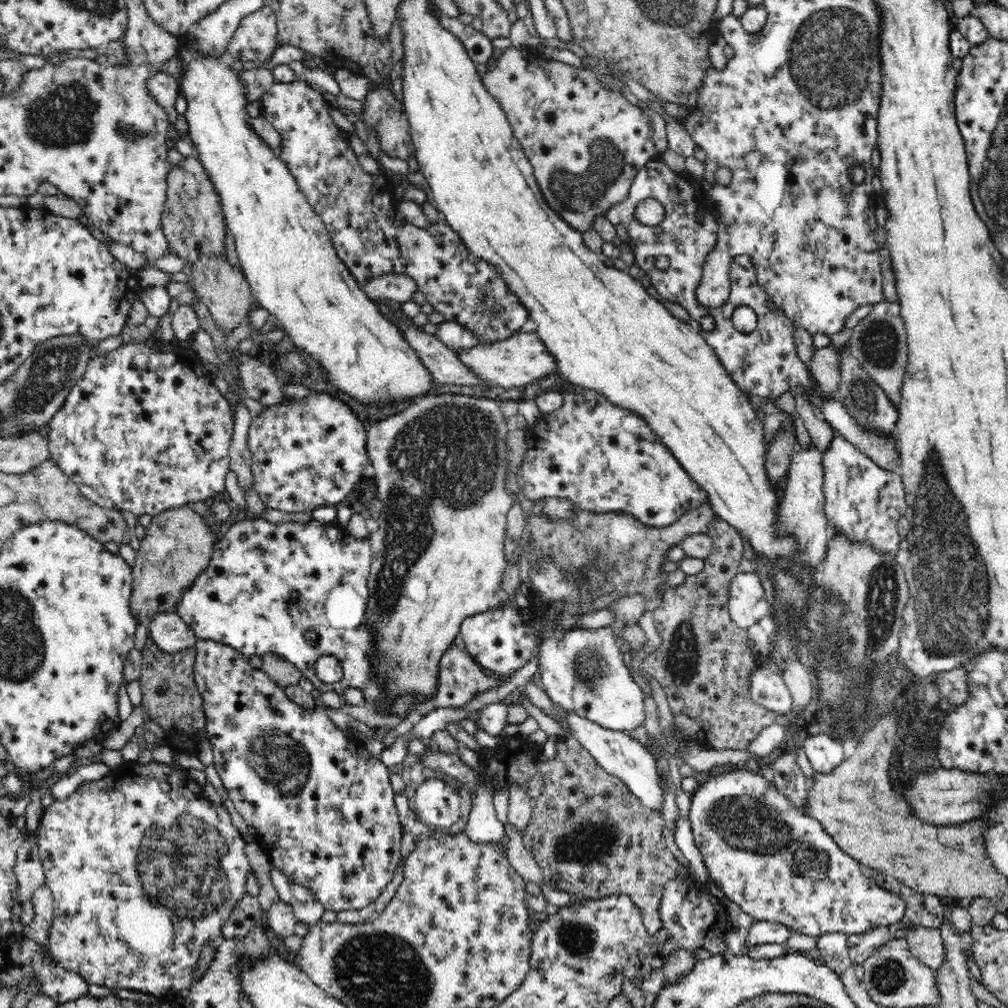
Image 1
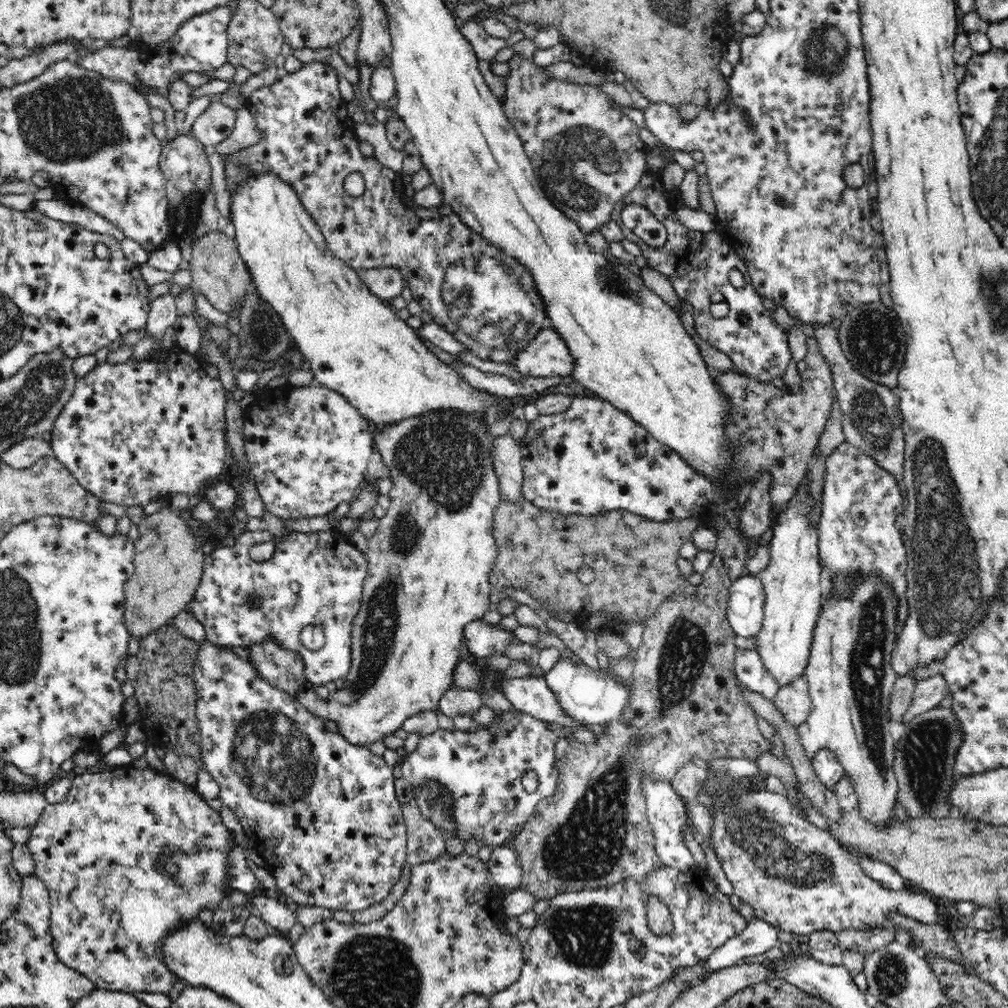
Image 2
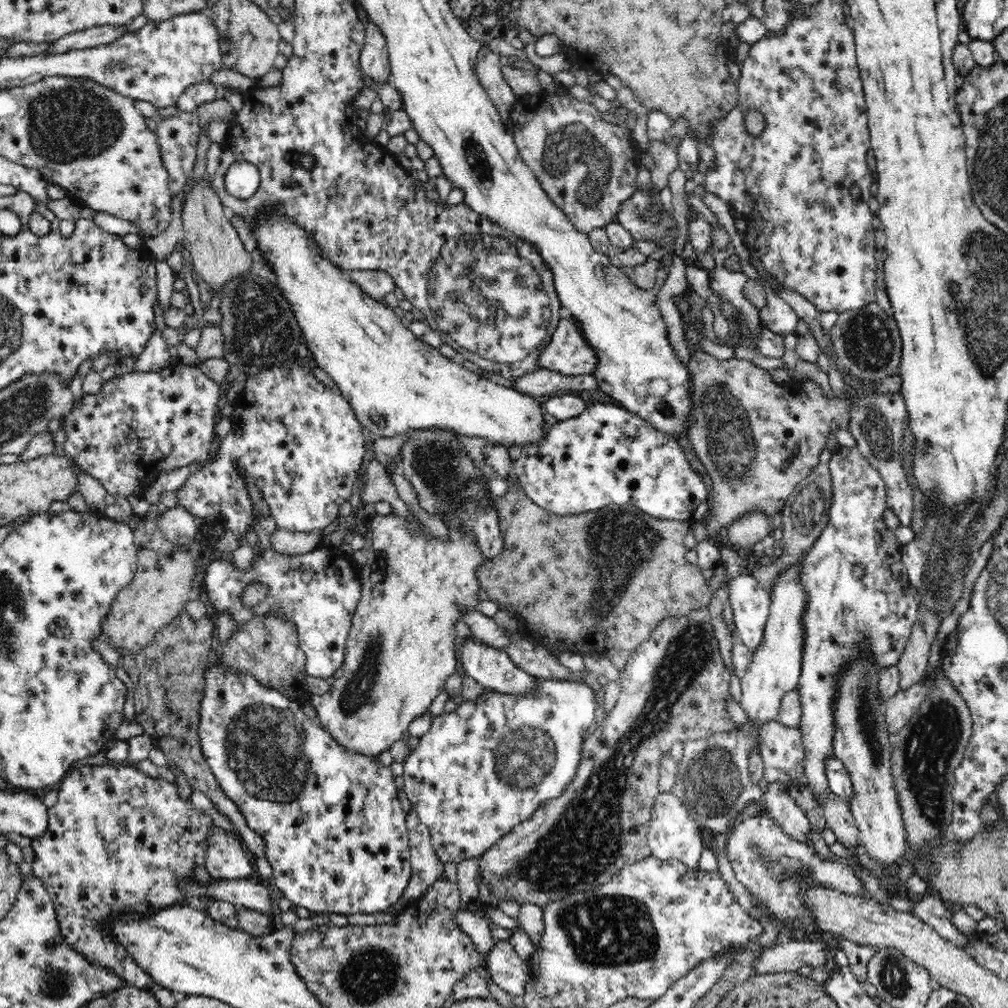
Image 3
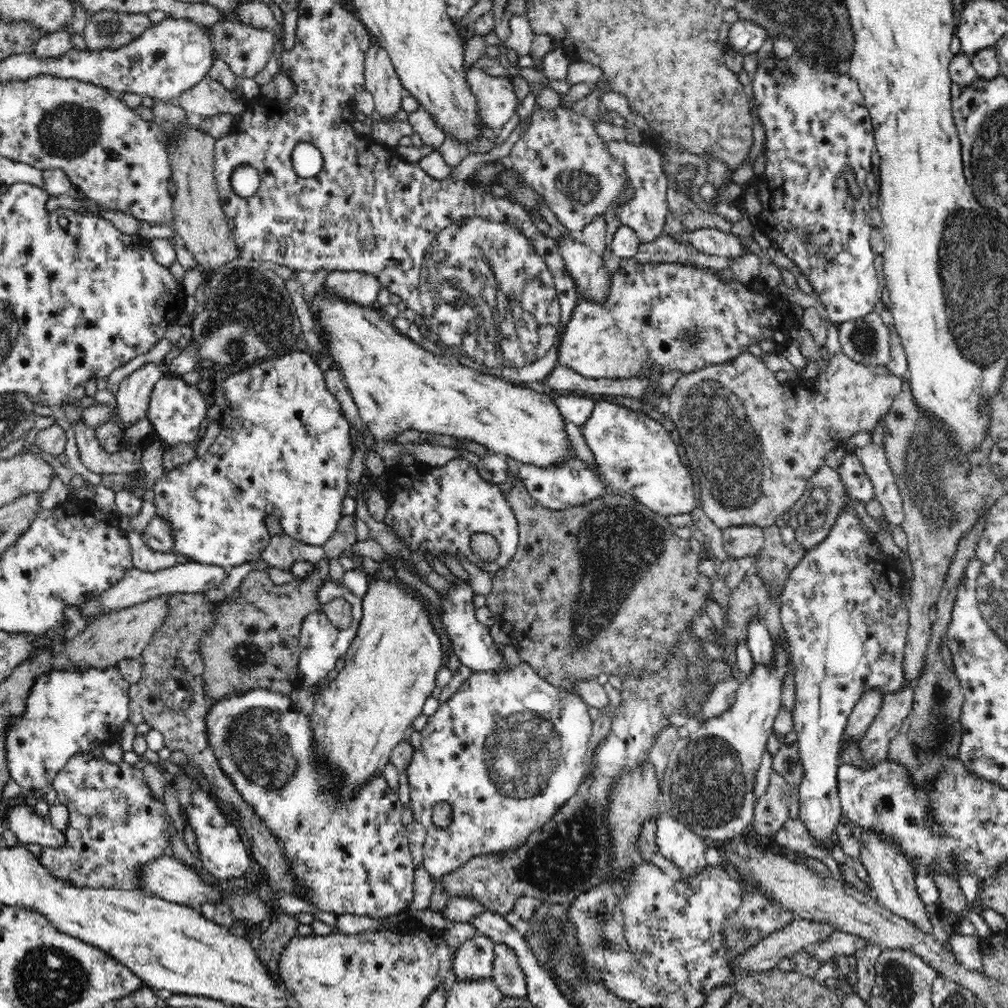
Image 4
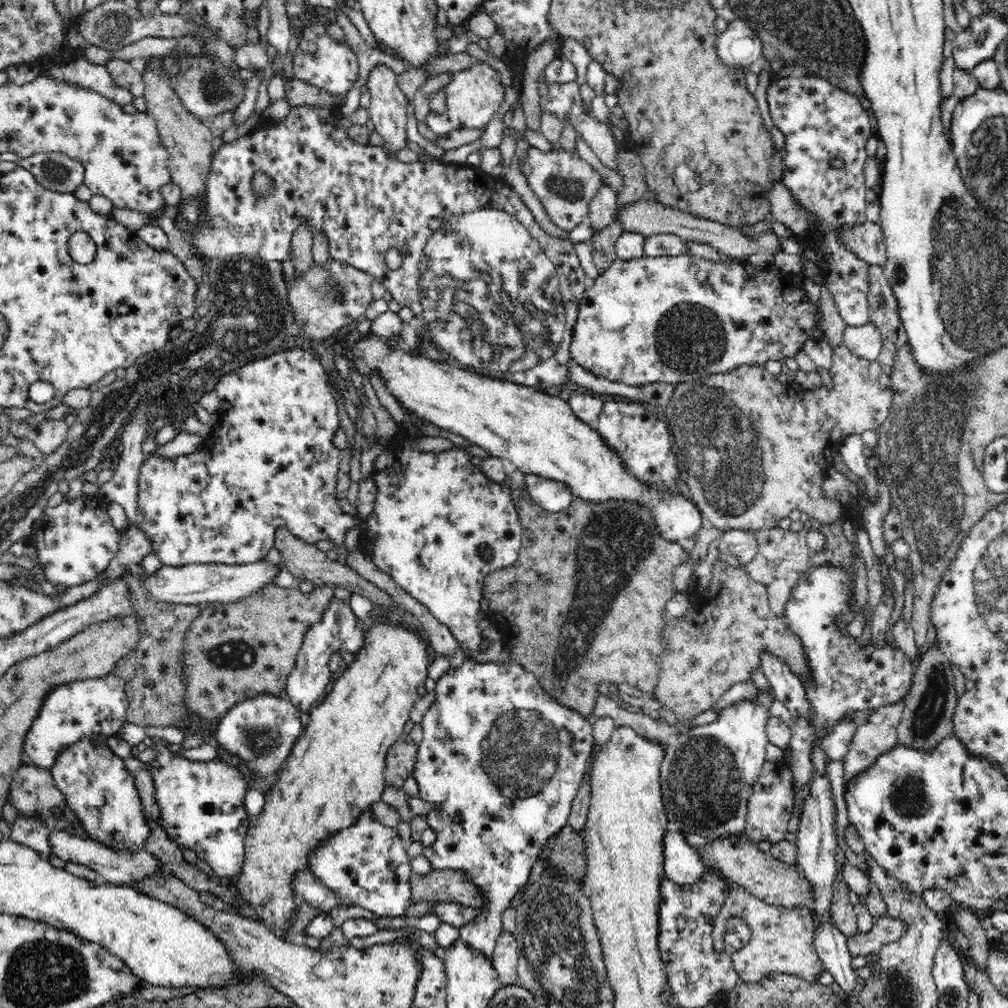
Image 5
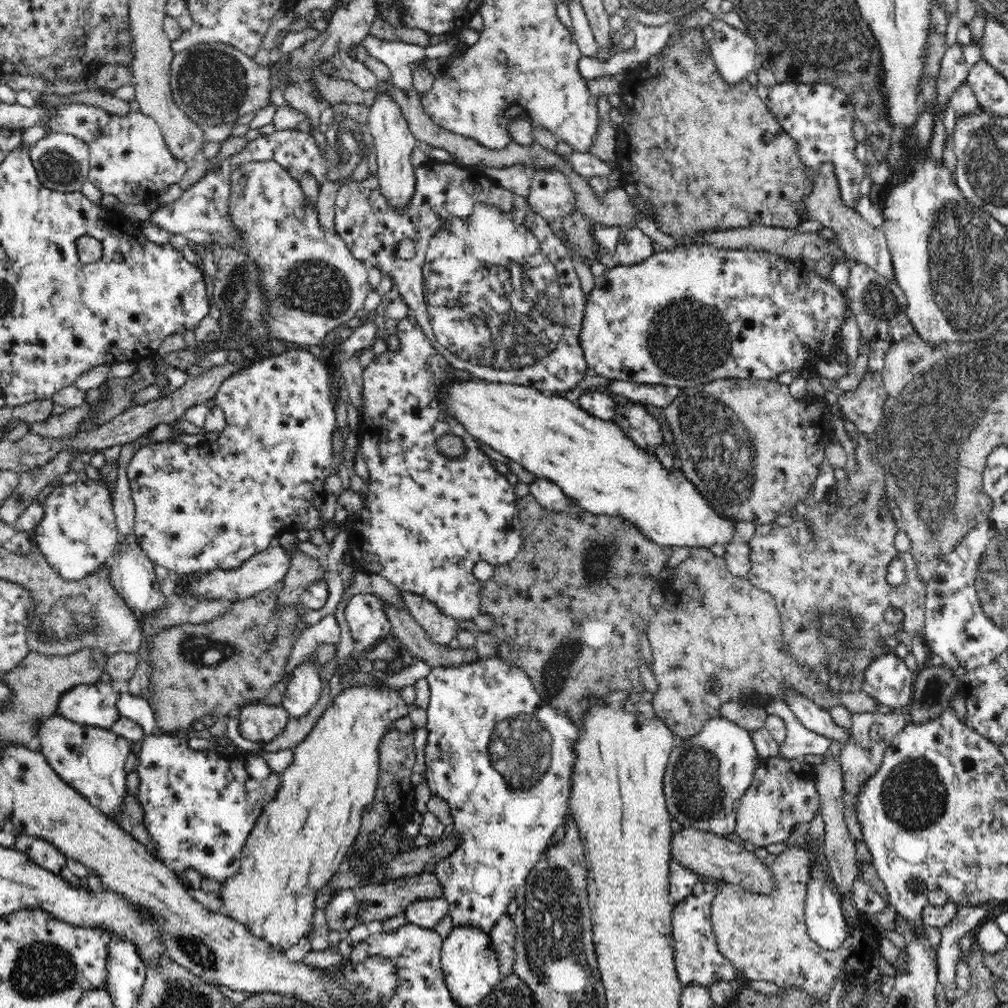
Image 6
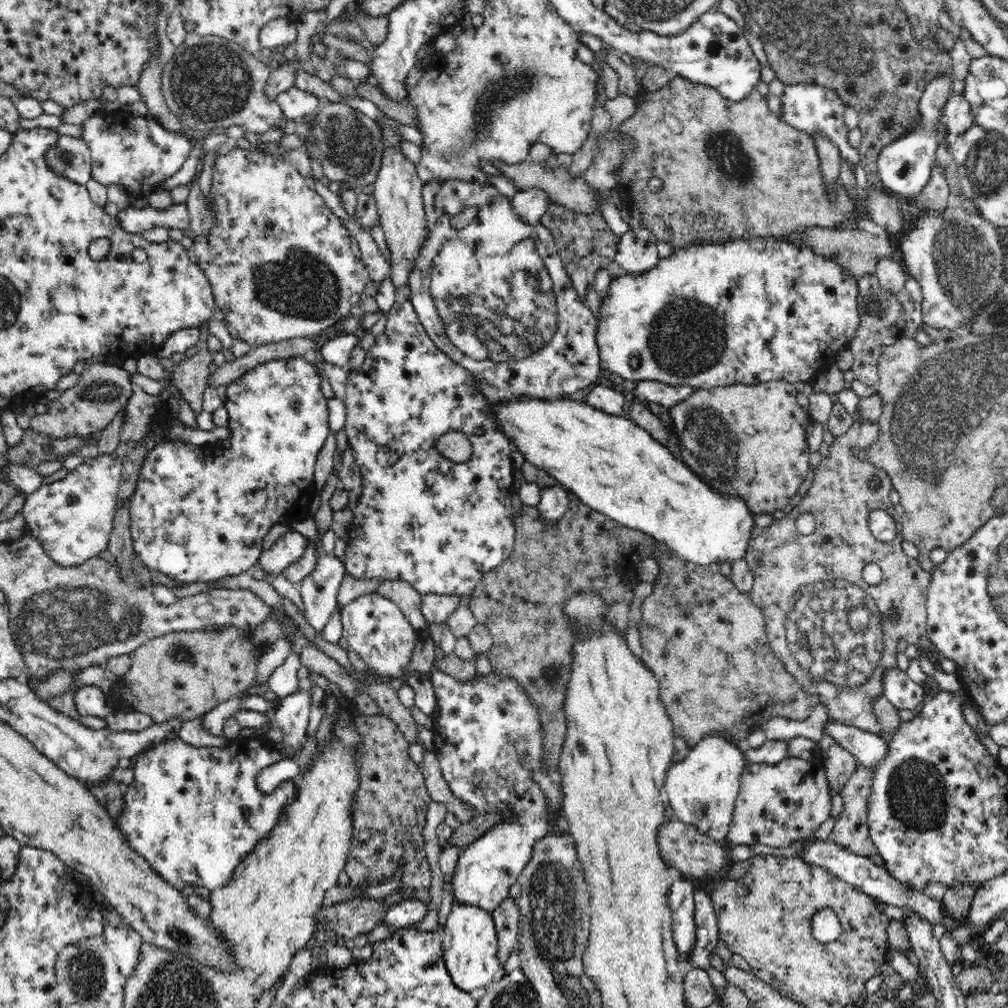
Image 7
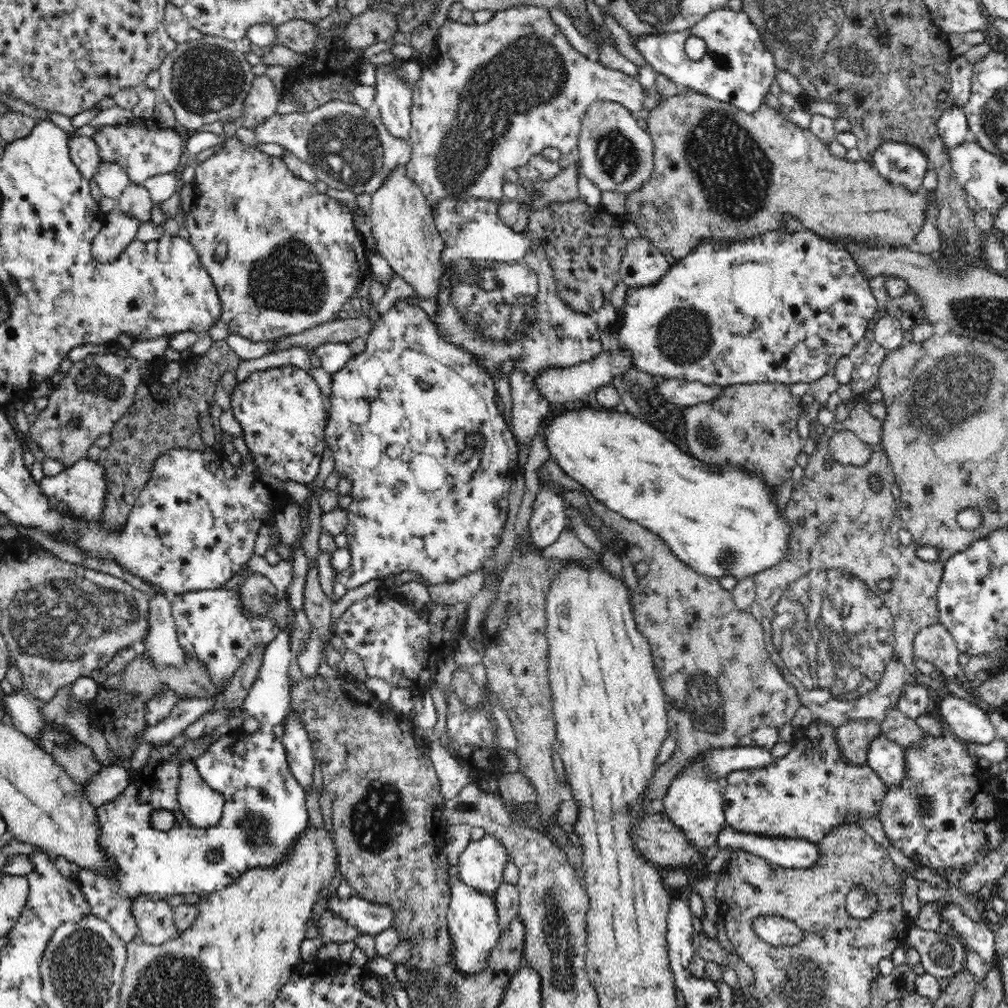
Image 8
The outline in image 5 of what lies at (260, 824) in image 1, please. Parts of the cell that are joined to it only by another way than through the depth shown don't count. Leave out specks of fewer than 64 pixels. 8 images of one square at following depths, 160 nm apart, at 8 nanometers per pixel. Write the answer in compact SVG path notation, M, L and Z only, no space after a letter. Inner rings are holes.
M259 695L235 704L215 723L214 735L218 746L233 758L240 758L242 766L251 767L256 786L261 779L272 786L278 778L278 771L284 767L296 740L302 734L300 713L287 698ZM366 810L355 825L340 830L310 856L308 872L342 899L348 899L374 915L403 917L413 903L409 900L411 859L403 846L396 827L380 825L372 810Z

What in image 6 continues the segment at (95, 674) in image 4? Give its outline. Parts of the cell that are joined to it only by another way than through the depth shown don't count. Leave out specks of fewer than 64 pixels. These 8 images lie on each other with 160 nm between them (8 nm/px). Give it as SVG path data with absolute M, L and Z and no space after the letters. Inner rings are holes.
M98 681L93 685L80 685L66 692L61 698L56 713L79 723L80 726L112 728L121 717L116 700L118 692L110 683Z

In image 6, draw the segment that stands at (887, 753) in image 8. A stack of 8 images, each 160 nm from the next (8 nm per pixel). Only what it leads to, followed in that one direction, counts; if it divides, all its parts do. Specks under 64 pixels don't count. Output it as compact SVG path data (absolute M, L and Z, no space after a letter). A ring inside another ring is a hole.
M788 692L788 699L790 710L808 730L816 731L818 734L828 737L829 740L836 740L842 746L851 740L849 730L846 727L838 727L826 709L795 692Z

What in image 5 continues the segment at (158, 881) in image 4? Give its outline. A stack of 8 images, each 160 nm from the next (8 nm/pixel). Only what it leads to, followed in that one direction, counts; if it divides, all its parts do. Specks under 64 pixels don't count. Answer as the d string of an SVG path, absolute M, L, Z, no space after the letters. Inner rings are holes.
M51 832L49 840L52 853L60 860L65 862L72 861L74 864L83 864L94 872L102 874L110 884L131 888L129 884L132 881L153 873L158 867L162 869L160 859L154 857L150 852L138 850L138 852L129 852L128 854L113 853L113 850L106 849L106 846L94 840L88 840L78 833Z

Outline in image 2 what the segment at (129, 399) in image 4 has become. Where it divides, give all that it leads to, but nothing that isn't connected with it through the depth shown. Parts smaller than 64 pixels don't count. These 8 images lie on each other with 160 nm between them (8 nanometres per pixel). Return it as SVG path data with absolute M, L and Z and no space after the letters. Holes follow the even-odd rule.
M166 296L152 300L145 328L146 337L154 338L162 344L164 334L173 328L177 316L175 298Z

